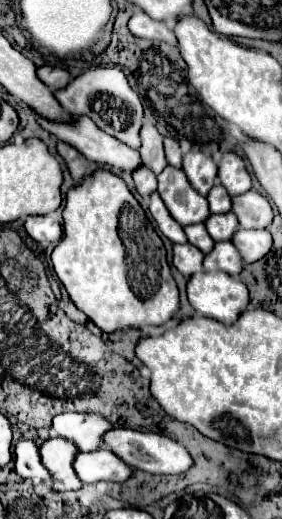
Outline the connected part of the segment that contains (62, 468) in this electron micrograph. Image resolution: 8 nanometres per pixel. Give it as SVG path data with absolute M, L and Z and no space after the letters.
M53 437L41 445L41 461L53 475L55 491L75 491L83 485L73 471L73 459L77 453L77 447L61 437Z

